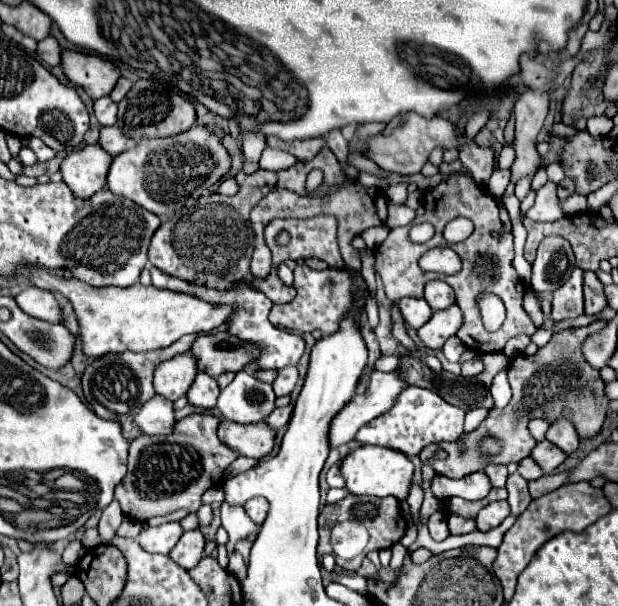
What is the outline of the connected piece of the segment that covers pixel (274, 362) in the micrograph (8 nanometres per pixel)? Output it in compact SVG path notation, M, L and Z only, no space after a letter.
M152 267L150 269L152 273L152 285L154 287L160 287L160 289L172 289L172 291L182 291L182 293L190 293L190 295L200 295L202 299L210 301L210 303L230 303L230 305L236 305L234 309L234 315L232 319L228 321L230 325L230 333L236 335L238 339L242 341L252 341L256 345L260 345L262 353L260 353L260 359L256 361L256 367L262 367L262 369L282 369L282 367L288 367L288 365L298 365L302 353L304 353L304 347L306 347L306 341L292 333L292 331L286 331L286 329L278 329L278 327L272 327L272 323L268 321L268 313L272 309L272 301L262 295L260 291L248 287L248 285L238 285L230 291L212 291L208 287L198 287L194 283L184 283L182 279L176 279L176 277L170 277L166 275L164 271Z

